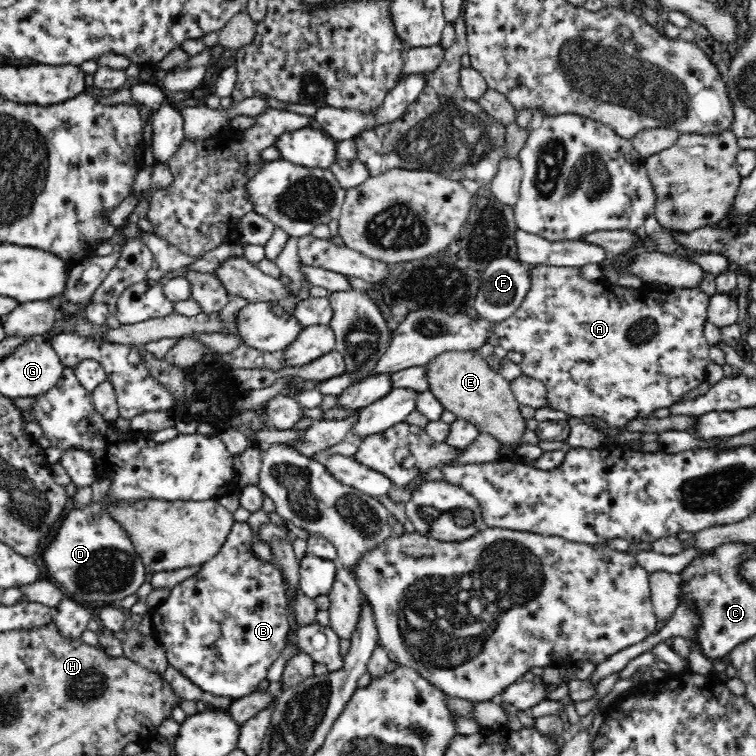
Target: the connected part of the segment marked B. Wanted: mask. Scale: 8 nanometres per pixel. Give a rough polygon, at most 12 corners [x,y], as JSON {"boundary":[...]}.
{"boundary":[[235,522],[149,611],[168,662],[232,700],[290,632],[286,576]]}

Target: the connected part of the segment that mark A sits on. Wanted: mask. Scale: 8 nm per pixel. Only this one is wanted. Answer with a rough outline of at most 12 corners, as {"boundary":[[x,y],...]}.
{"boundary":[[528,266],[494,335],[626,428],[706,382],[710,296]]}

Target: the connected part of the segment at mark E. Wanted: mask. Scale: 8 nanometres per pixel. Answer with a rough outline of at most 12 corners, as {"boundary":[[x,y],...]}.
{"boundary":[[479,350],[426,364],[448,412],[506,448],[526,432],[509,380]]}

